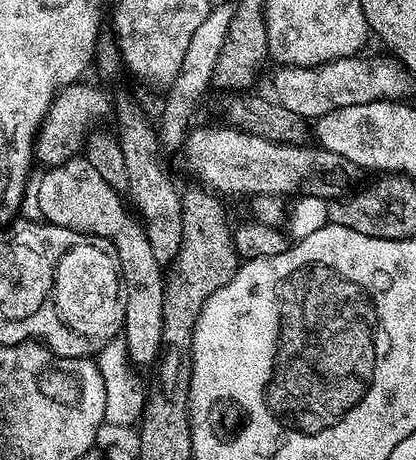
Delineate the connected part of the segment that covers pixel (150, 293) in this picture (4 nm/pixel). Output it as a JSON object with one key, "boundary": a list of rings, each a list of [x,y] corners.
{"boundary":[[[72,156],[70,161],[48,168],[44,173],[47,174],[40,179],[35,189],[35,201],[39,204],[38,216],[48,225],[65,227],[89,236],[101,236],[111,241],[119,260],[119,276],[125,298],[121,337],[127,345],[132,366],[154,366],[161,349],[165,273],[153,255],[146,229],[127,214],[128,206],[120,190],[105,183],[97,167],[90,165],[86,156]]]}

